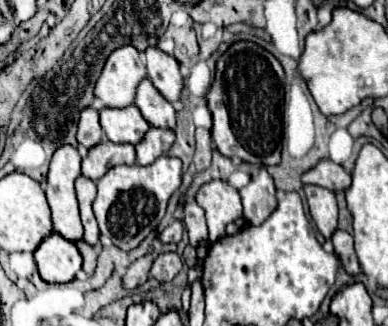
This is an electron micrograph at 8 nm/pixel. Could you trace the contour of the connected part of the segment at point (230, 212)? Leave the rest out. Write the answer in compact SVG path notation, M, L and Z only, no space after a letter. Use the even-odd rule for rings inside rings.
M212 180L204 184L196 194L196 202L206 212L210 242L220 240L226 224L236 222L242 216L240 194L224 180Z

